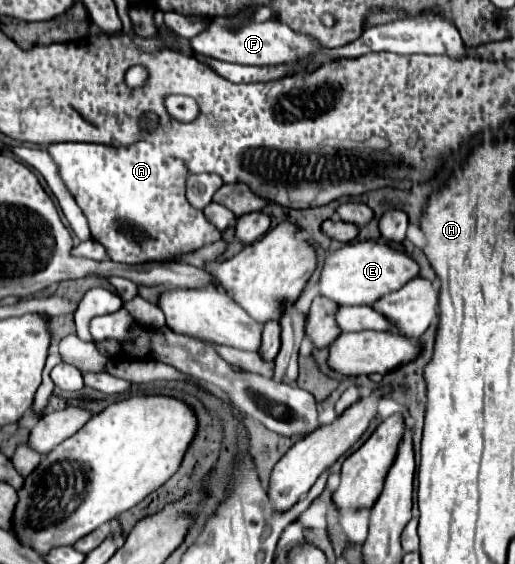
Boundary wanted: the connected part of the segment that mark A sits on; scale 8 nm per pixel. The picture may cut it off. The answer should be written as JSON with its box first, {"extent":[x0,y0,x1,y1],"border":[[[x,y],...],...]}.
{"extent":[45,143,221,263],"border":[[[53,143],[47,145],[45,151],[55,161],[61,181],[67,191],[73,195],[75,203],[87,217],[91,235],[95,241],[105,245],[109,259],[119,263],[147,263],[147,261],[167,261],[173,255],[189,253],[193,249],[201,249],[207,243],[215,243],[221,239],[221,231],[217,231],[203,215],[203,211],[193,209],[185,199],[185,179],[189,171],[177,159],[165,157],[151,143],[135,143],[131,147],[111,147],[111,145],[95,145],[95,143]]]}

